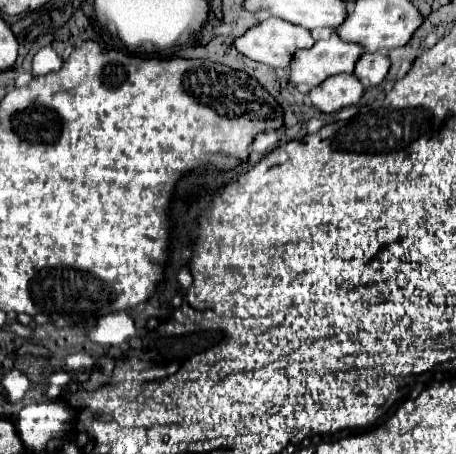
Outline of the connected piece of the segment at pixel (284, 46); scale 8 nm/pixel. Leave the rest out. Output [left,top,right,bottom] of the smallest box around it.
[234,17,314,69]

